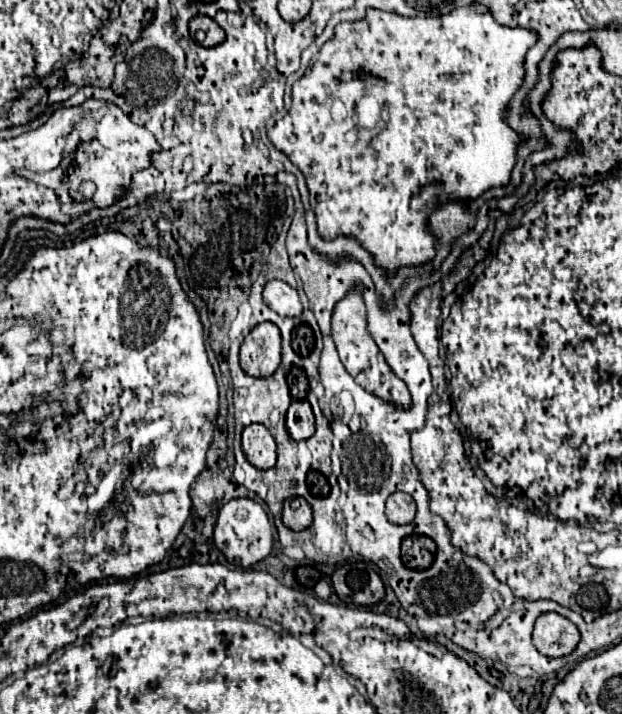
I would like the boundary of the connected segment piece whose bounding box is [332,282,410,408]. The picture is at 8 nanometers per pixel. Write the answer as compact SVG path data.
M358 282L334 306L332 338L338 348L340 360L342 360L344 368L350 372L350 376L354 376L354 380L358 380L358 384L362 384L368 392L374 392L376 396L382 396L384 400L394 400L394 404L402 404L404 408L408 408L410 406L410 392L408 392L406 384L392 372L392 368L388 366L386 358L382 356L382 352L378 350L376 342L372 340L372 336L366 328L368 322L366 322L366 304L364 304L362 292L364 292L364 286Z

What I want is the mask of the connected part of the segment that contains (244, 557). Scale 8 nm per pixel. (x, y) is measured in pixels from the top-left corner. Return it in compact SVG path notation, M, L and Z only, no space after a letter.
M236 498L222 506L216 526L214 526L214 544L226 556L226 560L240 568L250 568L272 552L272 526L264 508L250 498Z

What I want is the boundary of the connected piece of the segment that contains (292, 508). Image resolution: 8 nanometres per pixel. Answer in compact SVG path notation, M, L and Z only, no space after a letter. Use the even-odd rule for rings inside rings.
M290 498L284 504L282 522L290 530L306 530L312 524L312 510L304 498Z

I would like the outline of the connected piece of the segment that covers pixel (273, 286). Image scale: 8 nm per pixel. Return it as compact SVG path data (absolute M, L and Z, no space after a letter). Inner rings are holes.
M270 280L264 286L264 302L268 304L270 310L274 310L280 316L300 316L302 314L298 292L282 280Z

